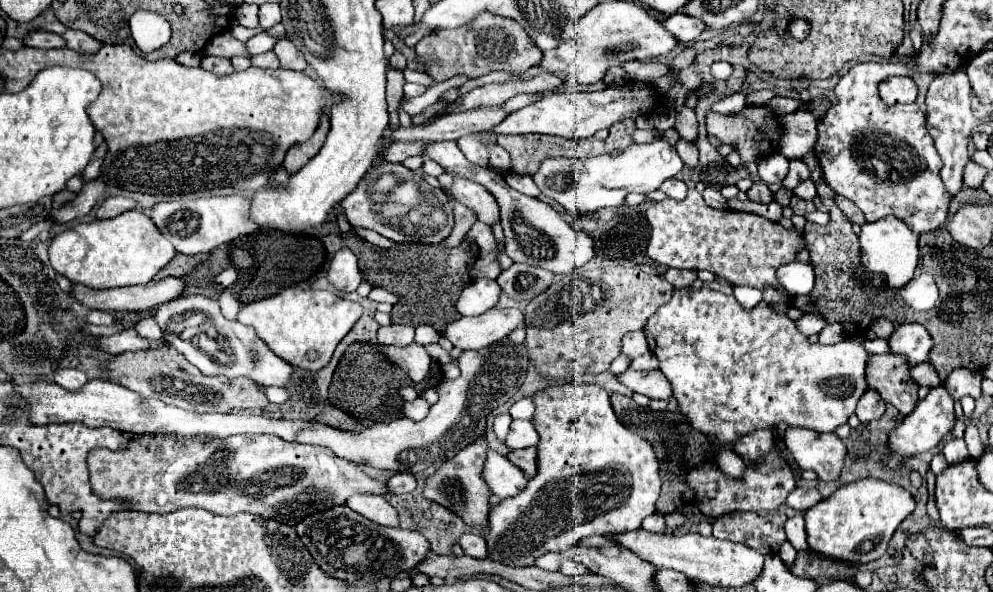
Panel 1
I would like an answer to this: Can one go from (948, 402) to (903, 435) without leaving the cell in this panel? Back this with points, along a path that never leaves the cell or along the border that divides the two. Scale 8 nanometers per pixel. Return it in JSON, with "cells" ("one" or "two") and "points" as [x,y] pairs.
{"cells":"one","points":[[941,392]]}

